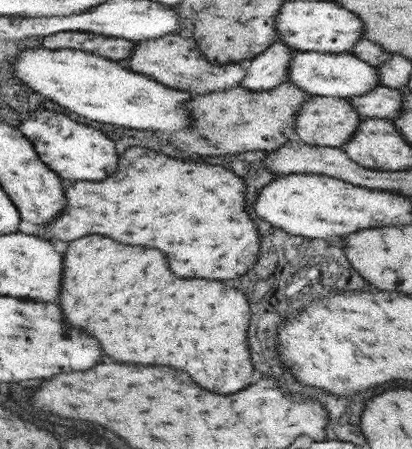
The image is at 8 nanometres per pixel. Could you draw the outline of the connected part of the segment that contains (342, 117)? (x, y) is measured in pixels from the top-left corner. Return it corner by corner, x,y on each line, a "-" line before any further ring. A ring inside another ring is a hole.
311,96
300,107
299,118
295,119
297,140
314,146
342,147
359,130
363,117
356,112
350,100
336,97

